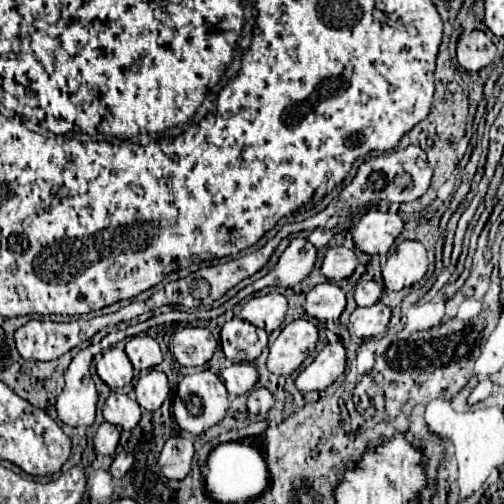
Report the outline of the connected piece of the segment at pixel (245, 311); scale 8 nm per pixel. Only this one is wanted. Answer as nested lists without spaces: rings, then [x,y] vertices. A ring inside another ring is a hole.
[[[270,292],[266,296],[254,296],[250,298],[242,310],[240,310],[240,318],[264,328],[268,334],[276,328],[280,328],[280,324],[284,322],[288,310],[288,300],[286,296],[282,296],[280,292]]]

